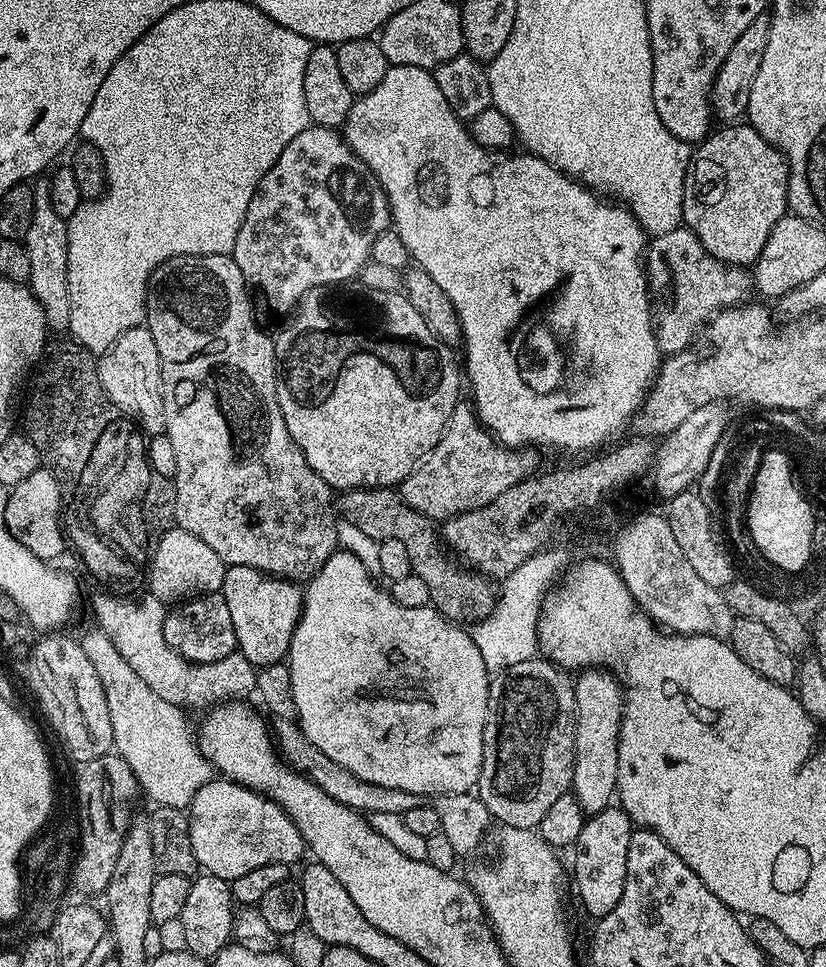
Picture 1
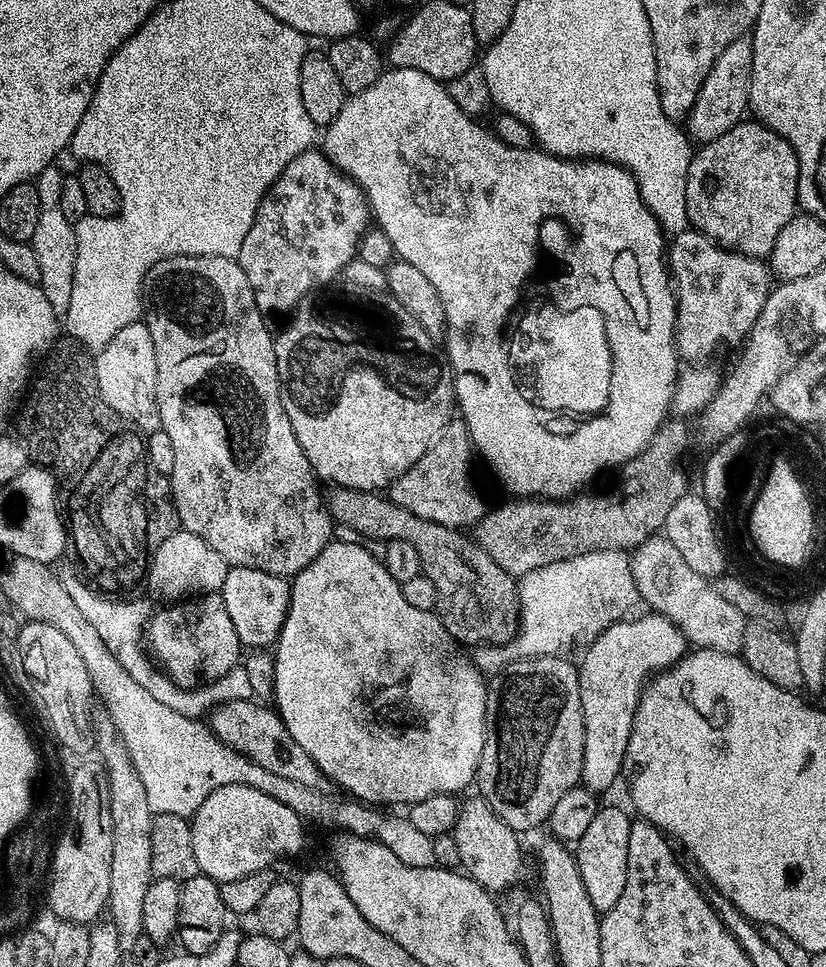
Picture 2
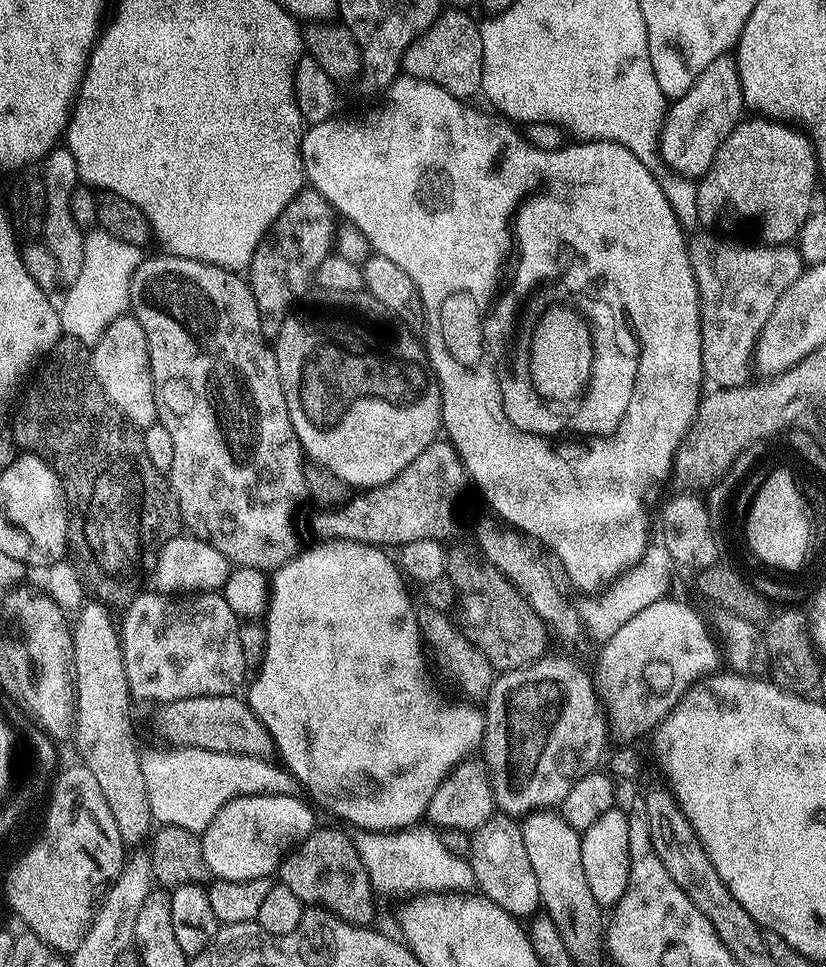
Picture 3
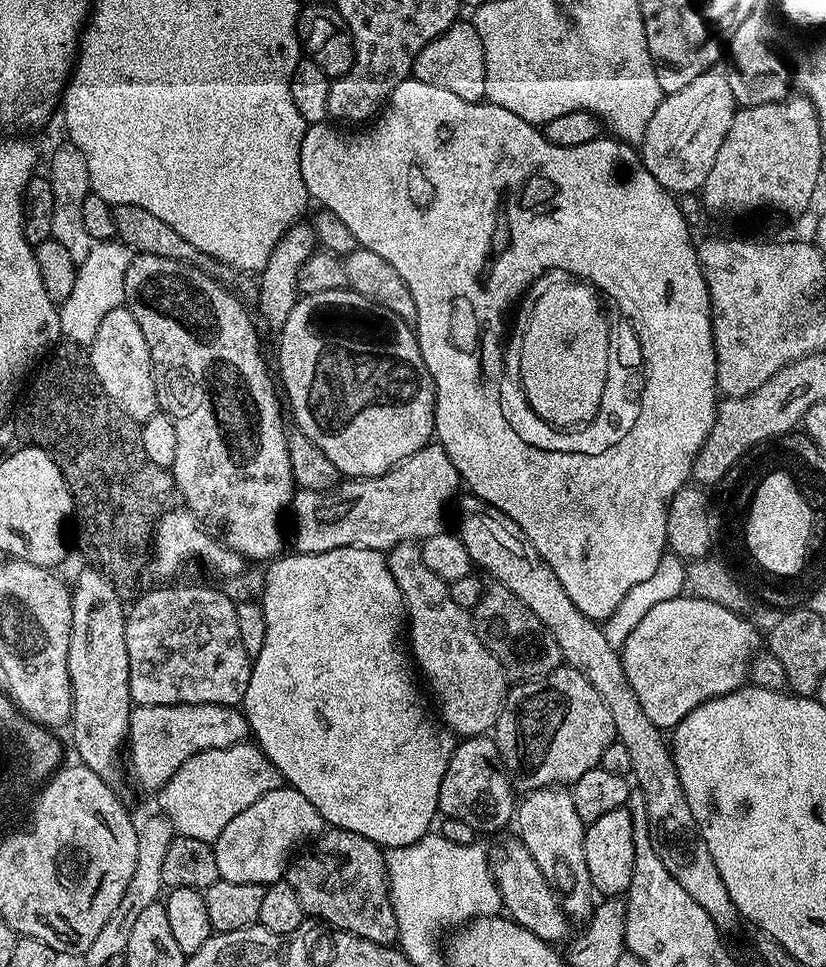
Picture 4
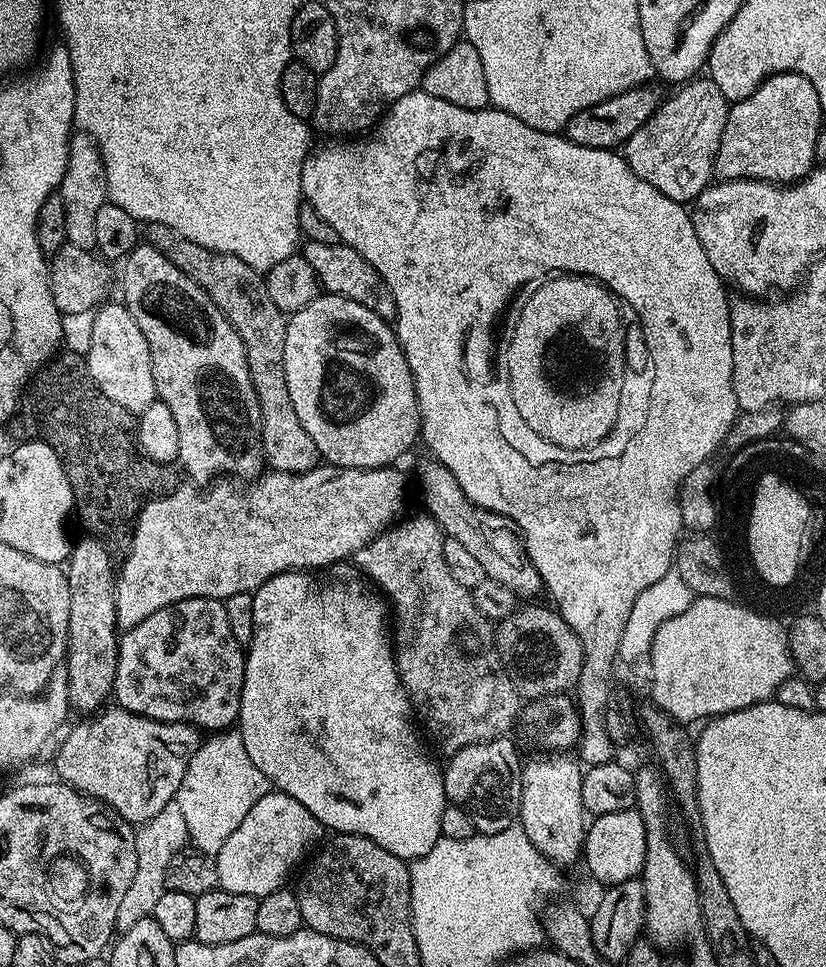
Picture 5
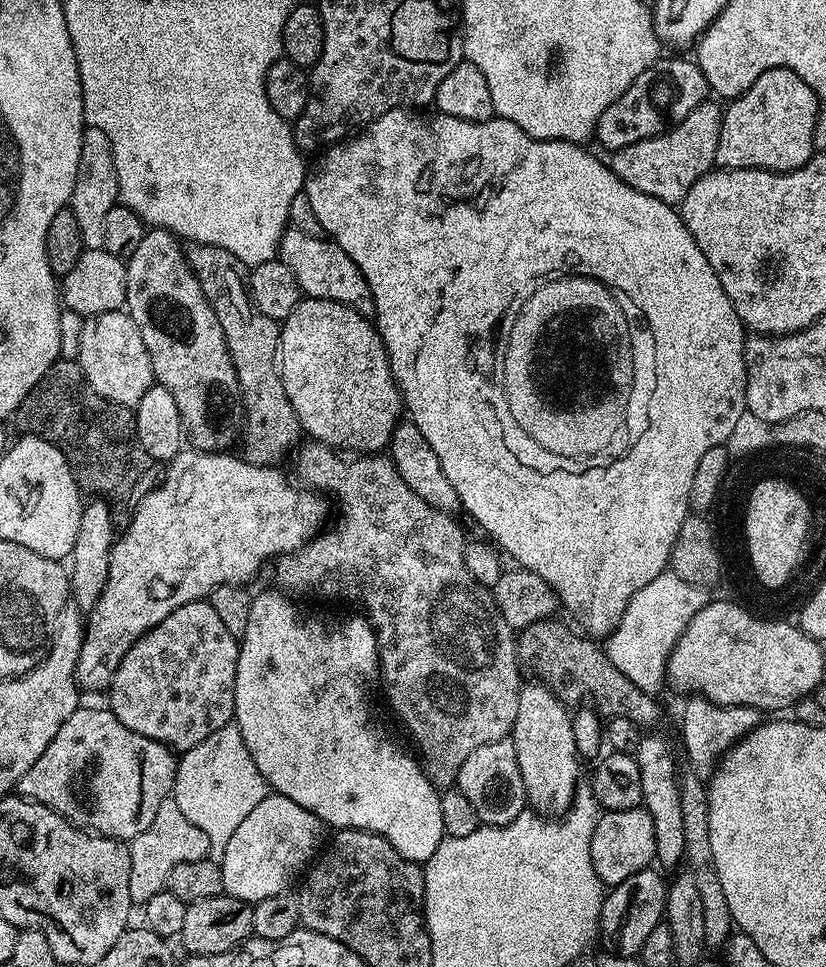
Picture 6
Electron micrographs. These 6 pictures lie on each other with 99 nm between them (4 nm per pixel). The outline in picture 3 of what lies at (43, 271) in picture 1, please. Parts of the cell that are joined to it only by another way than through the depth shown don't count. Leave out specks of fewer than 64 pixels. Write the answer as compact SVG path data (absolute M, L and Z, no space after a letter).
M57 146L42 161L42 179L46 186L46 218L42 242L50 250L56 263L56 275L59 283L70 286L82 274L82 254L84 253L85 229L74 222L74 214L70 214L70 194L74 194L77 184L81 183L78 174L78 162L74 162L74 154L66 146Z

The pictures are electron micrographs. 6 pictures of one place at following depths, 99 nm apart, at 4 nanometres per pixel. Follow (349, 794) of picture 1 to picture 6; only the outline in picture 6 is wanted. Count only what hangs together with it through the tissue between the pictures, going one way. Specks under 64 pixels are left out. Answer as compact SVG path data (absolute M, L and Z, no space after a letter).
M81 706L62 722L54 742L22 774L15 791L25 800L53 808L81 830L131 842L154 822L158 806L171 797L177 763L177 753L167 744L126 730L107 707Z

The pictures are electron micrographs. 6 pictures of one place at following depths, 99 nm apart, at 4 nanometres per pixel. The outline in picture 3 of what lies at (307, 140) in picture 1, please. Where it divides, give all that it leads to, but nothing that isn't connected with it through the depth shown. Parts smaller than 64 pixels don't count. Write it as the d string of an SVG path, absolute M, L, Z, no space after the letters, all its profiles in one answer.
M308 186L288 203L282 214L278 214L262 242L258 242L258 250L254 250L254 258L246 269L246 279L252 287L260 315L260 328L265 337L275 338L280 333L281 326L293 311L292 303L308 287L313 287L318 266L333 255L337 235L336 209L322 193Z

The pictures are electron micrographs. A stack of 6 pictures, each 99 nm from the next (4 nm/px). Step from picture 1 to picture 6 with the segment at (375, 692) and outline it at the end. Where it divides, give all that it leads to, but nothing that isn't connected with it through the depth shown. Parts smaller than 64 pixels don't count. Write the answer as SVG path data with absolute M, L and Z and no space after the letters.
M283 591L256 592L252 597L250 606L250 619L246 626L246 634L239 641L240 653L238 654L238 670L234 682L234 702L236 703L236 715L234 723L242 734L242 742L246 742L246 750L250 750L250 758L254 758L254 766L264 775L264 781L269 789L277 796L290 798L290 802L298 802L298 806L306 806L310 814L314 814L325 824L333 829L361 828L367 832L376 832L402 858L417 862L426 862L434 850L444 841L444 827L442 826L442 806L440 805L440 792L435 784L425 774L421 761L411 751L403 752L394 741L388 737L388 732L372 717L372 704L368 701L368 691L372 683L378 680L378 653L376 651L376 632L363 615L356 616L353 620L344 620L333 628L324 629L320 620L312 616L303 616L296 609L296 604L291 595Z

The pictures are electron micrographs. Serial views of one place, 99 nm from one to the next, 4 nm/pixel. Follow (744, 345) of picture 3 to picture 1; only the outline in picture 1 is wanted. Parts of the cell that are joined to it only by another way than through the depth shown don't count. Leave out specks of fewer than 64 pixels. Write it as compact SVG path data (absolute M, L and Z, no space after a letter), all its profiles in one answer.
M683 226L655 237L646 252L648 287L654 301L656 341L661 353L686 350L704 325L726 308L735 308L749 299L754 281L743 267L723 264L698 242L698 238Z

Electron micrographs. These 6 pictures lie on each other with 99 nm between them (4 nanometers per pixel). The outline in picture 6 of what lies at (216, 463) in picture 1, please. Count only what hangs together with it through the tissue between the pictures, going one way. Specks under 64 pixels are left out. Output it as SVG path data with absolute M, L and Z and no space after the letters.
M149 227L144 233L138 250L127 257L126 263L126 311L132 317L142 342L150 354L155 383L160 384L174 398L178 414L184 423L186 440L193 449L201 452L219 452L231 449L232 439L237 439L242 424L240 387L234 370L234 362L228 353L222 326L206 298L202 286L192 273L192 267L184 257L181 241L165 228Z

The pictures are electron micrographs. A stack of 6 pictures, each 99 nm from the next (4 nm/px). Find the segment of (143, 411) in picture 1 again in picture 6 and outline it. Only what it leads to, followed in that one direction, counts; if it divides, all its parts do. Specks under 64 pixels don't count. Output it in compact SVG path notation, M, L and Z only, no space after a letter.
M124 310L89 316L84 320L78 363L89 386L99 396L113 400L115 404L136 405L154 383L146 342L142 342L138 326L134 326L132 317Z

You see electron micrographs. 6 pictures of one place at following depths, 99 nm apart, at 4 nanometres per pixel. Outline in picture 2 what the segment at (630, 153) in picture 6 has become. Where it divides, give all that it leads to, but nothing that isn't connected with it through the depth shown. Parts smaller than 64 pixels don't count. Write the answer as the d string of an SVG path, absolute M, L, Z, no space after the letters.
M748 34L734 38L734 42L718 54L710 74L706 74L706 82L702 82L702 90L698 90L694 106L688 112L686 132L693 141L707 142L718 138L745 119L749 111L748 87L752 81L753 62L754 46Z

